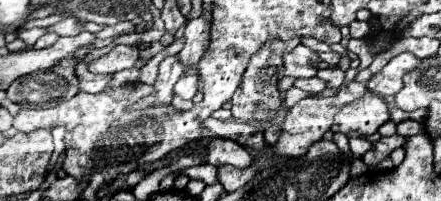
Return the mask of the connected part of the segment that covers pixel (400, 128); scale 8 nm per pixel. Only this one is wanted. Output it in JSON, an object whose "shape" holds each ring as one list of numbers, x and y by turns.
{"shape":[[407,120,397,125,397,134,404,137,413,136,424,131,423,125,419,122]]}

